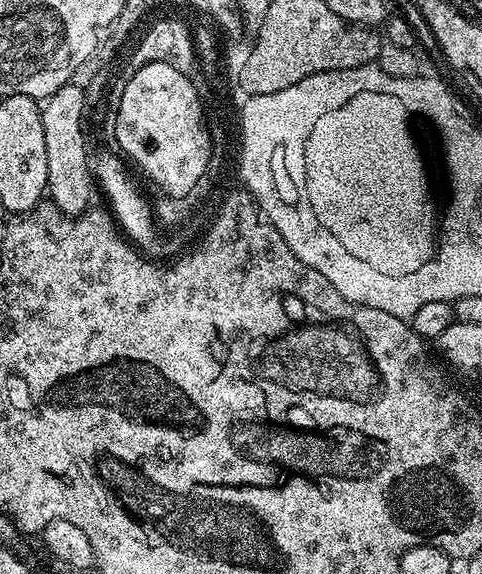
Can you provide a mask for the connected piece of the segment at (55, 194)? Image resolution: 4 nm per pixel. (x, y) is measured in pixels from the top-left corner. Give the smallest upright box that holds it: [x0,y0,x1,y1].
[41,83,95,217]

